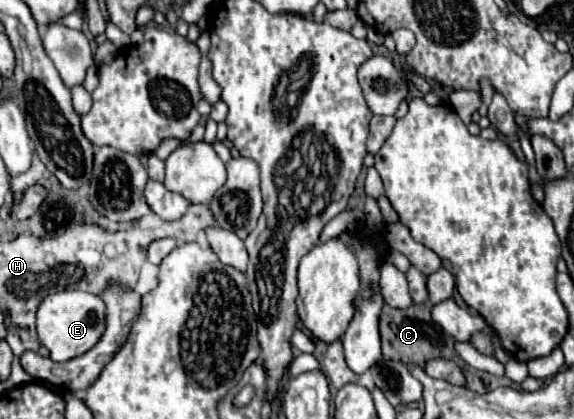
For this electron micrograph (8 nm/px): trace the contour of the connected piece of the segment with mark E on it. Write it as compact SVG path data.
M80 290L50 294L38 306L36 332L42 346L50 350L50 358L54 362L66 362L70 358L76 358L88 352L104 334L104 302L96 294Z

